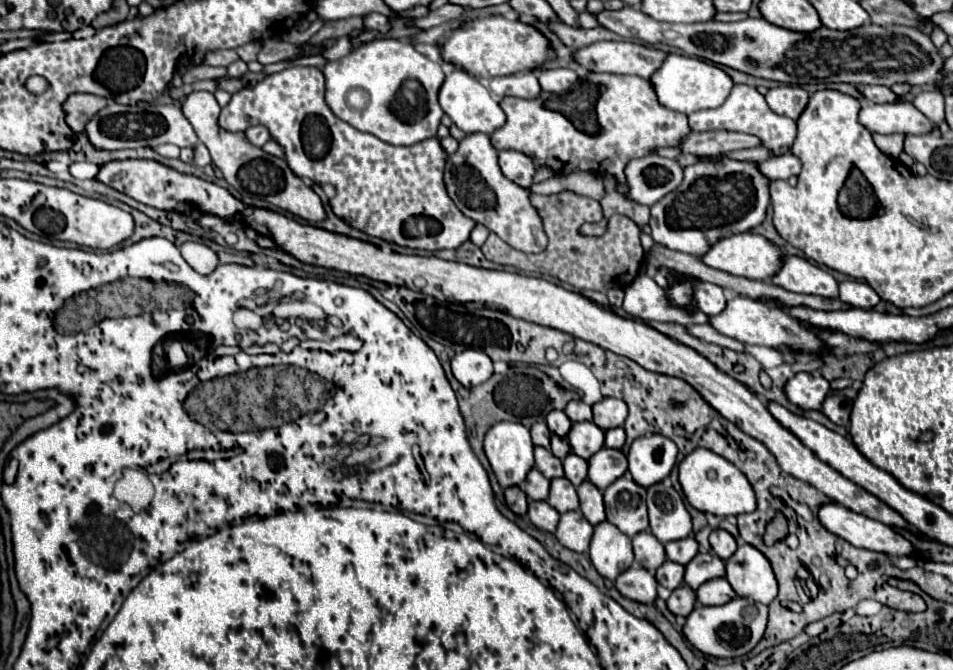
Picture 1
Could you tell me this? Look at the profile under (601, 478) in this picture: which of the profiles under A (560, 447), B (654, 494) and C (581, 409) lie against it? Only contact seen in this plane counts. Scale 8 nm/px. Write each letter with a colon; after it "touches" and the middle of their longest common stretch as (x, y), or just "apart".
A: apart
B: apart
C: apart

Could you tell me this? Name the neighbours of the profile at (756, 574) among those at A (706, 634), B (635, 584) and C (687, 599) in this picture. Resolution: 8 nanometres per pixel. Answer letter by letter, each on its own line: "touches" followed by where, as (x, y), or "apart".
A: touches (752, 599)
B: apart
C: apart

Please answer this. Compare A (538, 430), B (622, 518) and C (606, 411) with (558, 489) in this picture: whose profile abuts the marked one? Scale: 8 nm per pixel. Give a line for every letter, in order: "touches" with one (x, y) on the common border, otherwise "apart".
A: apart
B: apart
C: apart

